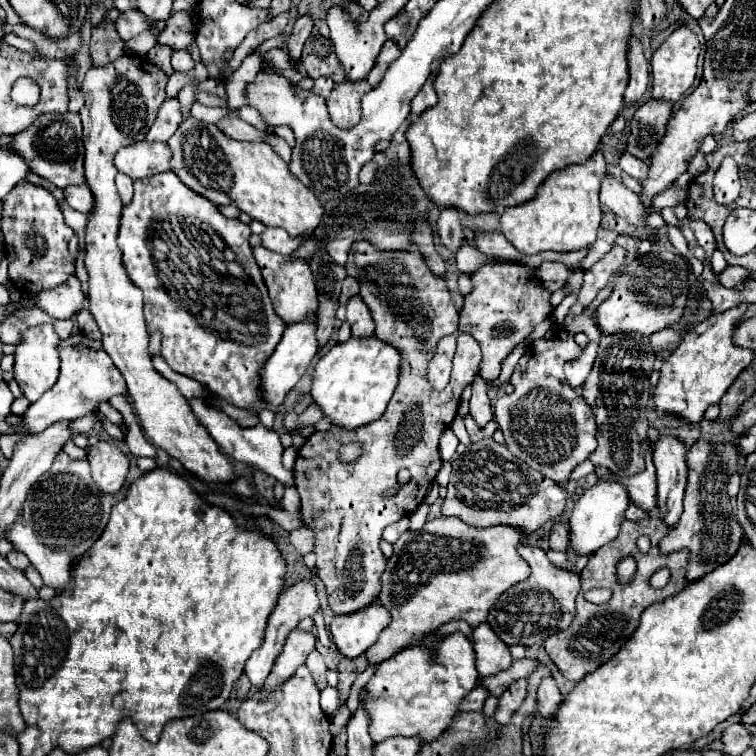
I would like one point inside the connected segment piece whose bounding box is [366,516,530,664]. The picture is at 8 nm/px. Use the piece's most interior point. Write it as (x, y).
(448, 570)

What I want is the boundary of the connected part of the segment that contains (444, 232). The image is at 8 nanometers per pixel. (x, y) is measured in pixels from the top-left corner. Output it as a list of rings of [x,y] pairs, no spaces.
[[[440,208],[438,236],[440,236],[442,244],[444,244],[450,252],[456,252],[456,250],[460,248],[462,238],[464,238],[464,232],[462,232],[458,208]]]

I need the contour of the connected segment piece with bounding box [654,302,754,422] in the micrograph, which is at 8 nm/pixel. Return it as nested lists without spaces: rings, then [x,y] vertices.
[[[742,302],[722,314],[710,314],[704,322],[692,326],[678,348],[660,368],[660,382],[654,388],[654,404],[658,414],[672,412],[680,414],[690,422],[700,422],[708,404],[718,404],[728,392],[728,386],[736,376],[752,362],[754,352],[750,348],[740,348],[734,344],[734,332],[738,320],[744,316],[750,304]]]

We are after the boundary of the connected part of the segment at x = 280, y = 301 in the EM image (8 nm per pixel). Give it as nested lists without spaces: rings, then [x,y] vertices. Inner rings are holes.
[[[264,246],[254,248],[254,258],[262,270],[264,282],[270,292],[270,300],[274,304],[274,310],[286,324],[300,322],[306,318],[308,312],[318,310],[318,298],[316,298],[318,292],[316,292],[310,264],[306,260],[296,260],[294,256],[282,256],[282,254],[276,254]]]

